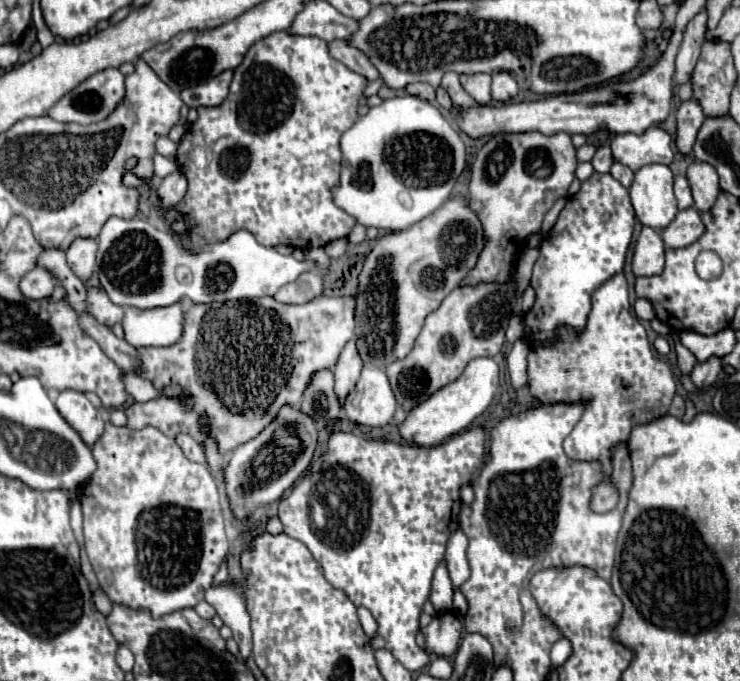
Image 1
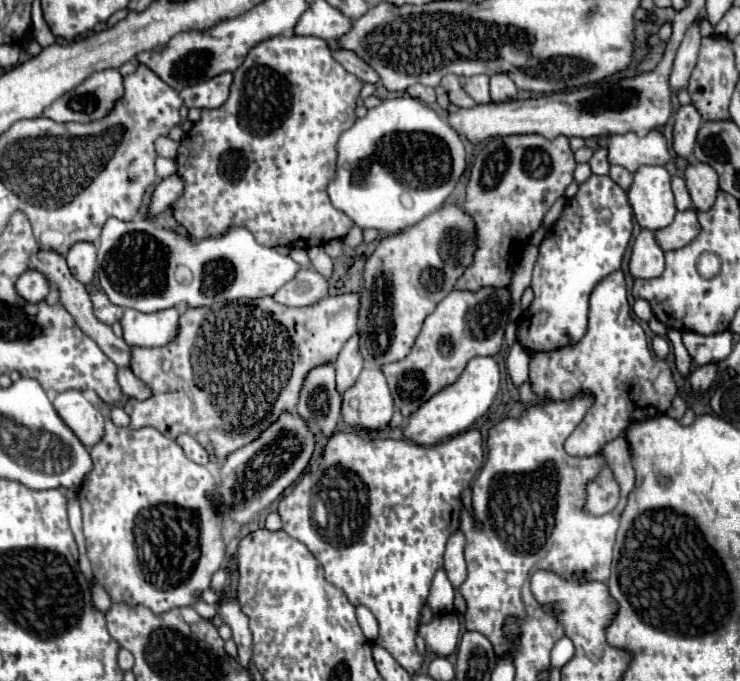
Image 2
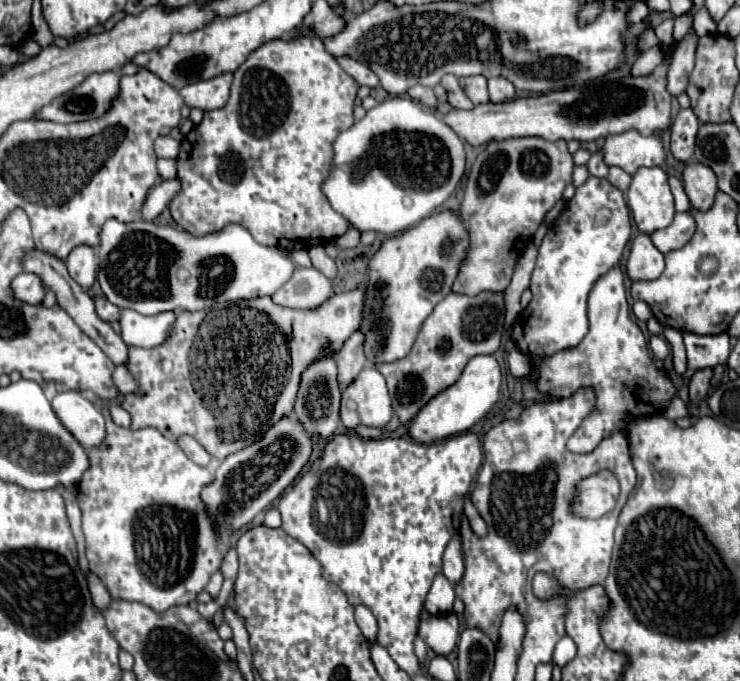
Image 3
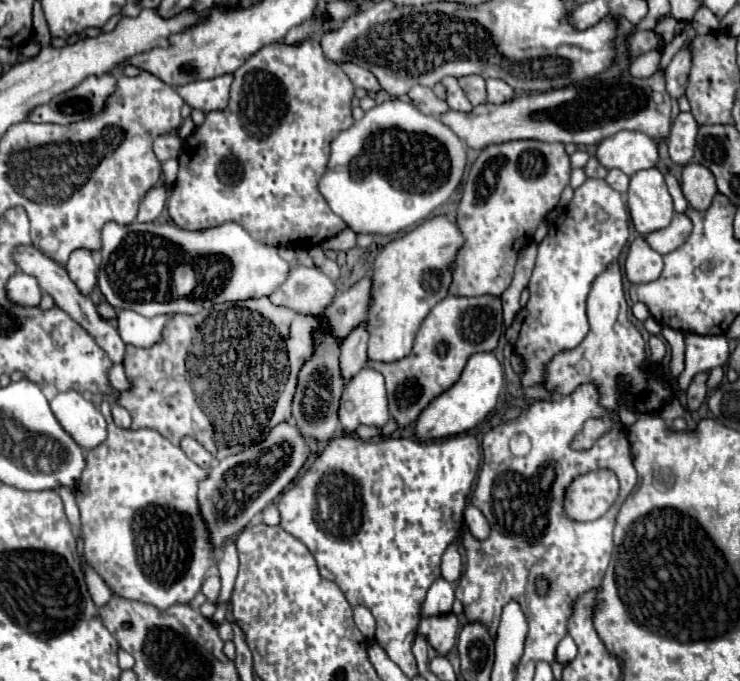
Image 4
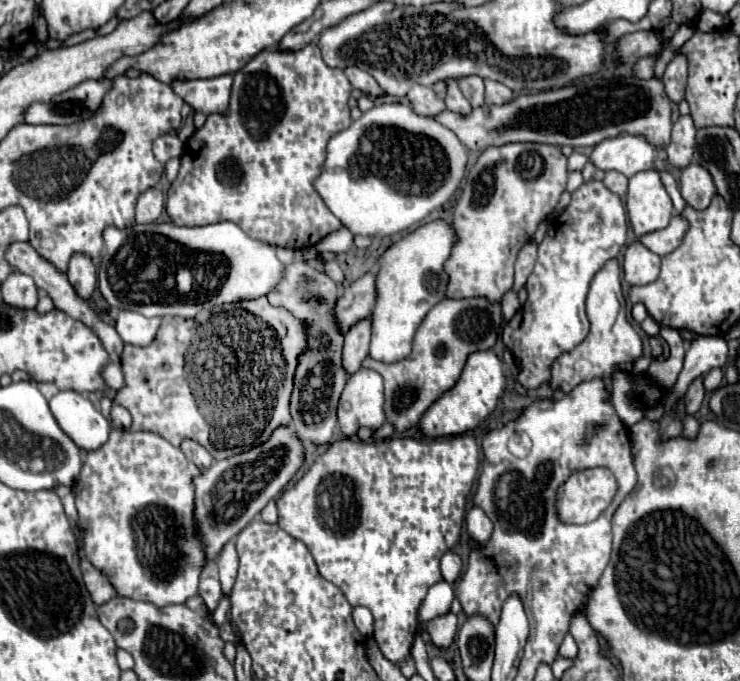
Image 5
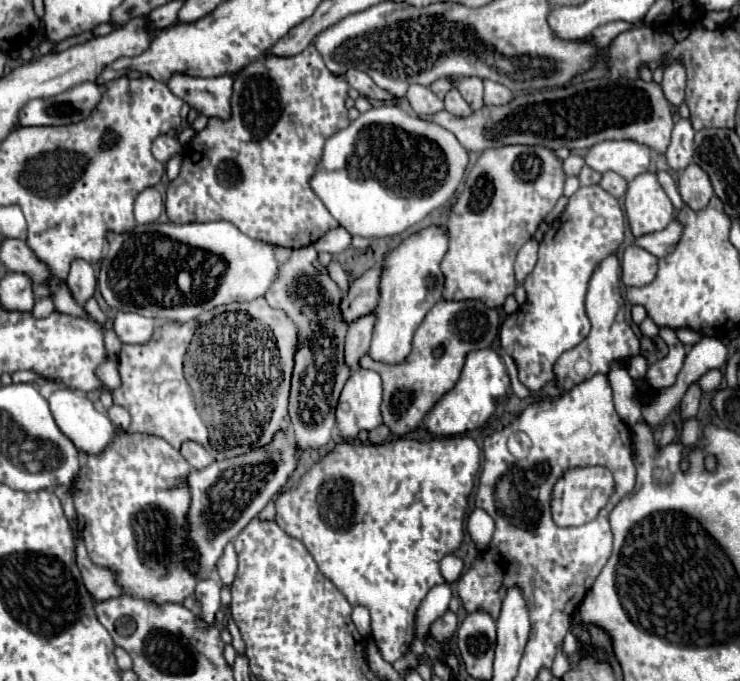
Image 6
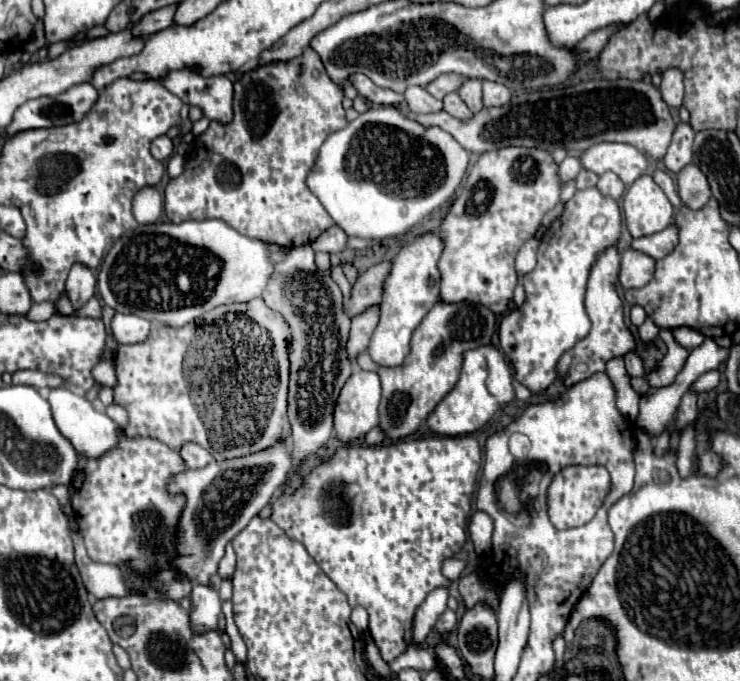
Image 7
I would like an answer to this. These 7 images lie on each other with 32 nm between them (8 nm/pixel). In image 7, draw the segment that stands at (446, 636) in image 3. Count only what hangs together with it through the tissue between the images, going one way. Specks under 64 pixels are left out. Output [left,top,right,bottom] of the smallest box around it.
[434,610,456,636]

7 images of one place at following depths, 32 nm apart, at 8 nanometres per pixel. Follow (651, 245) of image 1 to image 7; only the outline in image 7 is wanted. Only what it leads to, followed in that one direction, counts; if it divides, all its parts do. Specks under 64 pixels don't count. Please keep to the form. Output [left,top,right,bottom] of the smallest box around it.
[620,248,656,290]

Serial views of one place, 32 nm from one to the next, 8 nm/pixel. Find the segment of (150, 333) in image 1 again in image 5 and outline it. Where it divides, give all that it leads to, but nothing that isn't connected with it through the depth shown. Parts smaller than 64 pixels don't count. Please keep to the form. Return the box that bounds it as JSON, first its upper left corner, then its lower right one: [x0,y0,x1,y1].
[116,310,162,346]

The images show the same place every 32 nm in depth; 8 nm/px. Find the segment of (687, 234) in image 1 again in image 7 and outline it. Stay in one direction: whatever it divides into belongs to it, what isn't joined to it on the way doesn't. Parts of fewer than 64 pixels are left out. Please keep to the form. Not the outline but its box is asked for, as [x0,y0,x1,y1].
[632,224,678,260]

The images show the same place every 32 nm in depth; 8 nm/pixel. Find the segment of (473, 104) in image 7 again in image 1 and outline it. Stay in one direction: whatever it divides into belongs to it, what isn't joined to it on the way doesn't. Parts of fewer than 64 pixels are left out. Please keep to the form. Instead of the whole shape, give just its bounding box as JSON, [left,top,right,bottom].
[460,72,492,104]

